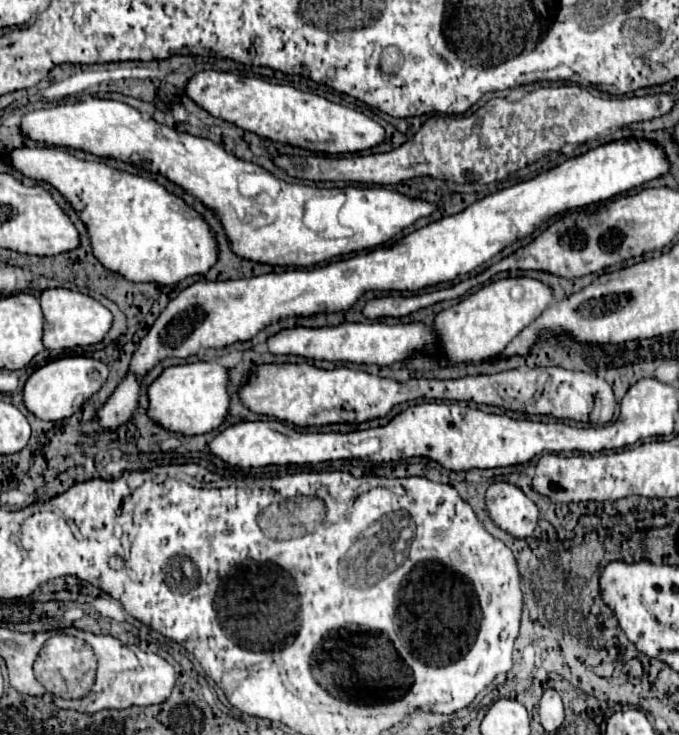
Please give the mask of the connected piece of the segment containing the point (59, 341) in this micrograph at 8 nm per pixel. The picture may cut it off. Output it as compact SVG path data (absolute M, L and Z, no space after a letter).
M46 289L40 295L40 305L46 317L44 329L44 345L46 349L72 349L100 343L110 327L112 327L112 313L90 295L70 291L70 289Z

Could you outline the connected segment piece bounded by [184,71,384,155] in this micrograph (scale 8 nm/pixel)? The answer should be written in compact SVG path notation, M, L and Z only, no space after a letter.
M200 71L186 81L186 95L216 119L230 121L240 129L260 137L302 147L314 153L352 153L378 145L384 139L384 129L362 115L360 111L342 107L314 93L298 91L290 85L272 85L262 79L236 77L220 71Z

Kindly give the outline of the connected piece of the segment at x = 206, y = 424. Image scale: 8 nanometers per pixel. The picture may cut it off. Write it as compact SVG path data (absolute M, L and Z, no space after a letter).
M196 361L196 363L168 367L148 387L150 417L164 429L176 431L182 435L210 433L224 423L230 411L228 381L230 381L230 369L220 363Z

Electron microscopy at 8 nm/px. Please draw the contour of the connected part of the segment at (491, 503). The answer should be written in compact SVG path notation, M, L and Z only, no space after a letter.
M504 481L488 487L486 511L502 531L516 539L526 539L538 521L538 507L518 487Z

